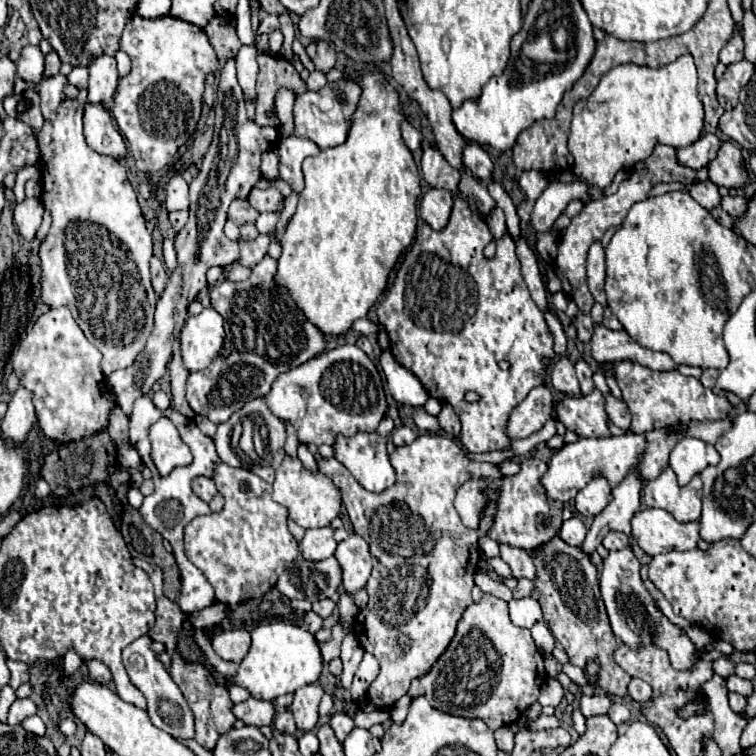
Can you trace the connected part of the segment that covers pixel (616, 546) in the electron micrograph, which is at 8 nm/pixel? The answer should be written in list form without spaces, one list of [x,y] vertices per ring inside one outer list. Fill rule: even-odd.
[[[612,530],[612,532],[608,532],[608,534],[604,536],[604,542],[602,542],[602,544],[604,544],[604,548],[608,548],[608,550],[620,550],[620,548],[626,548],[626,546],[630,544],[630,540],[628,540],[626,534]]]

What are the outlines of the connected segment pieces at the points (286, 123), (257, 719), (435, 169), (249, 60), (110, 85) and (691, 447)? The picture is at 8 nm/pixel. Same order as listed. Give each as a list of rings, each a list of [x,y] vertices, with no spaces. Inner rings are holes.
[[[280,88],[274,96],[274,108],[280,118],[280,134],[290,136],[294,122],[292,122],[292,108],[294,108],[294,92],[288,88]]]
[[[248,698],[246,702],[234,704],[232,712],[244,724],[258,726],[258,728],[272,726],[272,720],[274,720],[274,706],[270,702],[262,702],[256,698]]]
[[[426,148],[422,154],[422,176],[434,188],[454,192],[460,184],[460,172],[442,158],[436,148]]]
[[[242,46],[236,54],[236,68],[238,68],[238,82],[246,94],[246,98],[254,98],[254,84],[258,76],[256,64],[256,46]]]
[[[100,54],[96,56],[90,66],[90,86],[88,86],[88,102],[94,104],[110,104],[116,84],[118,84],[118,72],[116,72],[116,60],[114,56]]]
[[[686,436],[686,438],[678,440],[676,446],[672,448],[668,464],[674,470],[678,484],[686,486],[706,466],[718,464],[718,452],[712,444],[692,438],[692,436]]]

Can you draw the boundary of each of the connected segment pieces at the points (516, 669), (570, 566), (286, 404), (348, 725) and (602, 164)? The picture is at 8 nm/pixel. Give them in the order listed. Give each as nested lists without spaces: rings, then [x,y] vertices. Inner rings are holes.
[[[484,594],[478,604],[466,608],[444,654],[428,674],[412,680],[408,694],[412,698],[426,696],[436,710],[464,718],[480,718],[492,730],[510,726],[540,694],[536,654],[538,648],[530,630],[510,622],[508,604],[492,594]]]
[[[554,536],[546,544],[534,548],[530,556],[536,566],[536,578],[520,578],[514,588],[514,598],[524,598],[530,596],[532,590],[538,590],[538,602],[542,606],[544,620],[548,622],[554,638],[564,646],[570,662],[586,670],[588,662],[594,660],[598,664],[598,674],[584,672],[588,684],[598,686],[612,698],[624,698],[628,694],[628,684],[632,678],[612,658],[618,642],[610,628],[610,620],[600,596],[596,566],[580,548],[568,546],[560,536]]]
[[[356,344],[326,350],[310,362],[280,374],[266,396],[266,404],[274,416],[296,428],[302,444],[314,442],[316,446],[334,444],[338,434],[374,432],[386,414],[386,396],[380,374],[374,362]],[[332,366],[334,384],[330,378]]]
[[[334,714],[334,716],[330,718],[330,726],[334,728],[336,738],[338,738],[340,742],[344,742],[344,740],[346,740],[346,736],[352,732],[354,722],[352,722],[352,718],[350,718],[350,716],[346,716],[346,714]]]
[[[690,54],[680,56],[676,62],[662,68],[648,66],[616,66],[600,78],[600,84],[588,98],[582,98],[574,104],[574,118],[568,138],[568,150],[574,156],[574,174],[586,180],[592,186],[608,188],[620,170],[630,170],[636,162],[646,160],[656,144],[666,146],[690,146],[702,136],[704,128],[704,110],[696,92],[698,74]]]

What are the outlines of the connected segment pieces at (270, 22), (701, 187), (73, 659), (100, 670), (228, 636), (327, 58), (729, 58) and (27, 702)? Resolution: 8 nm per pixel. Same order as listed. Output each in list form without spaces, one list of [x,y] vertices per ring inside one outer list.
[[[266,14],[262,20],[258,29],[255,31],[255,36],[259,34],[270,34],[274,30],[278,30],[280,24],[278,24],[278,16],[276,14]]]
[[[710,180],[690,186],[690,188],[688,188],[688,192],[690,192],[690,196],[692,196],[700,206],[704,206],[706,210],[712,210],[712,208],[716,208],[716,206],[720,204],[718,186],[716,186],[716,184],[712,184]]]
[[[68,650],[66,652],[66,656],[64,656],[64,672],[70,676],[70,674],[74,674],[78,668],[82,666],[82,658],[76,654],[76,650]]]
[[[88,660],[88,662],[86,662],[86,668],[88,668],[88,676],[90,676],[94,682],[106,684],[106,682],[110,682],[110,678],[112,678],[108,666],[106,666],[104,662],[100,662],[100,660]]]
[[[222,630],[212,638],[212,646],[220,658],[238,664],[250,648],[250,634],[246,630]]]
[[[318,42],[318,52],[316,52],[316,58],[312,60],[314,66],[320,70],[320,72],[328,72],[334,68],[334,62],[336,62],[336,52],[332,48],[332,44],[328,42]]]
[[[736,28],[734,36],[728,40],[728,44],[722,48],[720,52],[720,62],[722,64],[732,64],[732,62],[740,62],[744,58],[744,42],[742,42],[742,34]]]
[[[30,698],[16,700],[16,702],[10,706],[10,712],[8,712],[8,724],[10,724],[10,726],[16,726],[16,724],[20,724],[22,720],[26,720],[28,716],[34,716],[34,714],[36,714],[36,704],[34,704]]]

